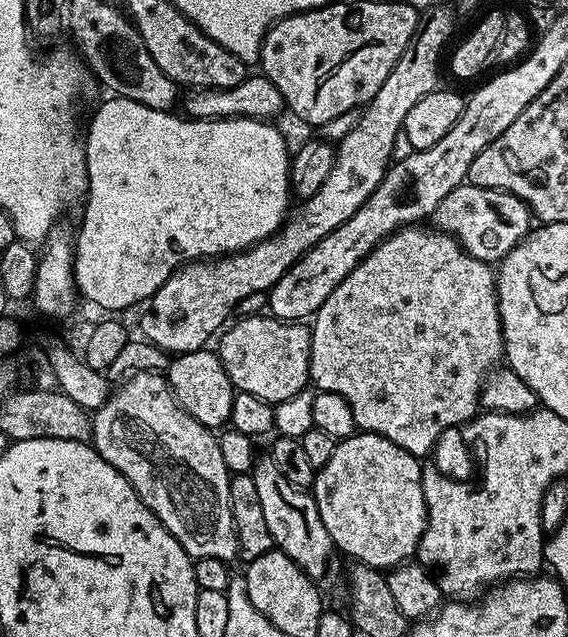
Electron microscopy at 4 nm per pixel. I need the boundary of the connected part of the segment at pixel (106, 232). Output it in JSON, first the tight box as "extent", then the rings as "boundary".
{"extent":[74,97,293,310],"boundary":[[[108,97],[108,102],[103,102],[95,110],[95,115],[91,118],[91,127],[87,130],[87,138],[85,137],[85,157],[87,160],[87,195],[85,203],[87,207],[83,210],[83,223],[79,226],[79,238],[74,239],[75,248],[75,289],[80,295],[83,294],[95,306],[100,306],[103,310],[127,310],[130,306],[135,306],[138,302],[146,303],[157,292],[157,288],[161,288],[161,284],[165,284],[165,280],[169,280],[169,276],[174,274],[180,266],[196,260],[214,260],[220,256],[235,254],[239,250],[247,250],[251,246],[255,246],[258,242],[263,242],[270,238],[276,230],[282,227],[285,219],[288,217],[287,201],[292,201],[293,191],[291,189],[291,159],[292,155],[287,154],[287,142],[283,139],[281,131],[267,120],[258,118],[212,118],[210,122],[197,122],[186,116],[180,116],[175,112],[165,110],[154,110],[153,108],[145,108],[145,104],[137,104],[128,98]]]}

